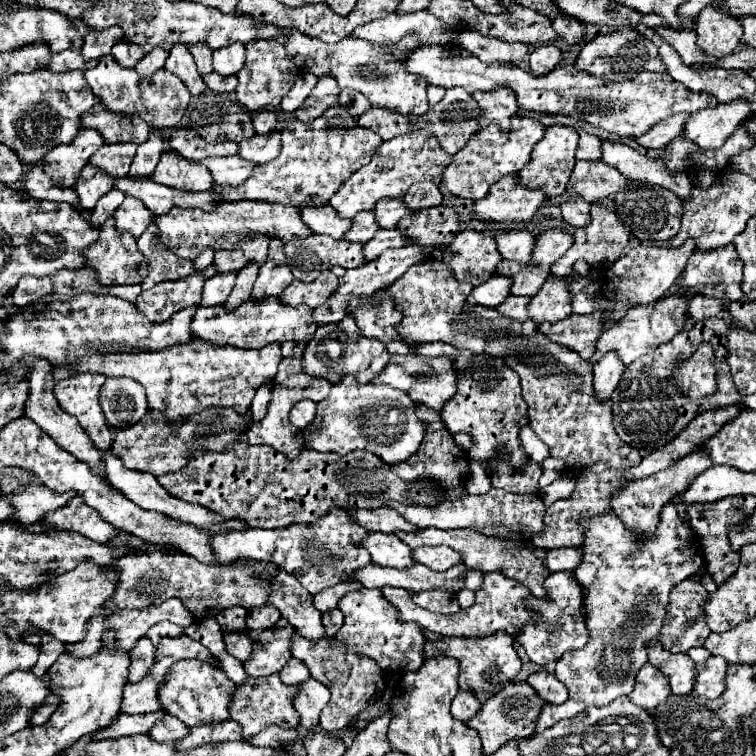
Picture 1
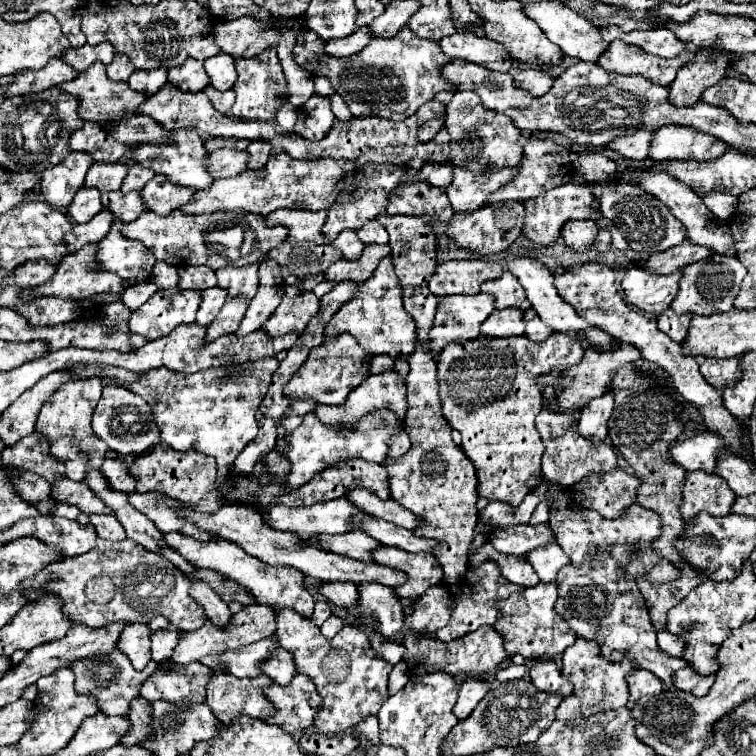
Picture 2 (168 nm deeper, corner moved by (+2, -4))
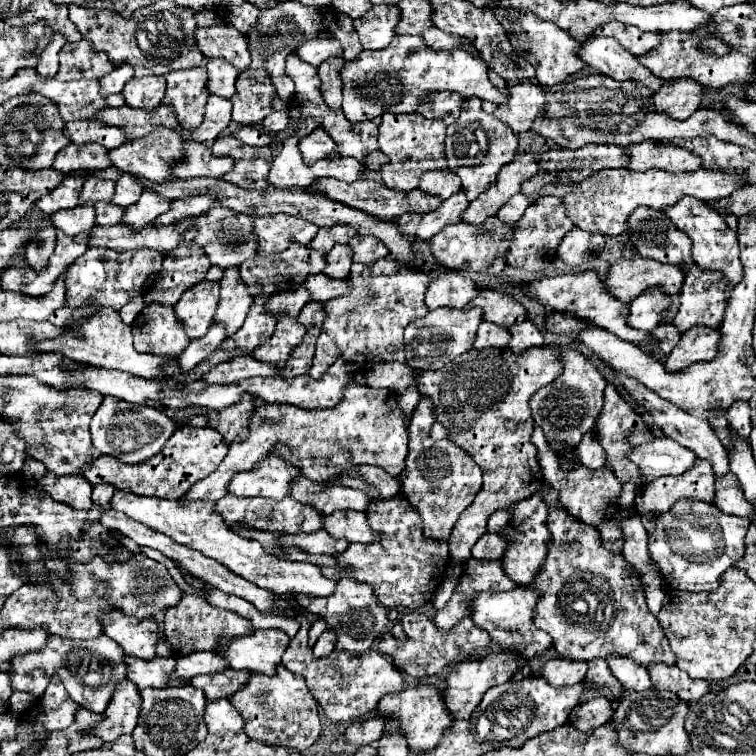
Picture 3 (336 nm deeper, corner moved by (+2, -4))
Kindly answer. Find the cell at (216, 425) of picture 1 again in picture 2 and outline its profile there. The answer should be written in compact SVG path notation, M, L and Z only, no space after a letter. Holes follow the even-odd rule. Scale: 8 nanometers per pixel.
M125 456L125 460L121 460L121 462L119 460L105 460L101 466L101 474L107 480L111 490L131 494L131 492L135 492L135 480L131 480L131 476L127 476L127 472L123 468L123 464L127 464L127 460L135 460L135 458Z

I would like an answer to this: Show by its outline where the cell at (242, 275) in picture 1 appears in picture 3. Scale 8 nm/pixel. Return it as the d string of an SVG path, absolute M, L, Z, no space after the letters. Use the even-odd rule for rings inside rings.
M213 324L209 328L209 332L199 338L199 340L191 340L191 344L181 352L179 356L179 366L187 372L191 368L195 368L199 362L203 362L225 338L225 332L223 332L223 324Z

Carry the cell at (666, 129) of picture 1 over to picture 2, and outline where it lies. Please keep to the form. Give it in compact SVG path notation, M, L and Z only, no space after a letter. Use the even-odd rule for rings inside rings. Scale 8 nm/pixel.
M635 130L629 136L619 136L605 144L605 148L617 152L621 158L643 162L647 160L647 144L651 144L651 130Z

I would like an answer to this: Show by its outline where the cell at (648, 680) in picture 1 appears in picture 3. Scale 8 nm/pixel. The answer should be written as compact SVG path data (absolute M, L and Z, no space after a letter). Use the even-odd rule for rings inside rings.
M619 656L607 658L607 664L609 664L613 676L623 684L623 688L625 688L627 692L653 688L651 680L649 680L649 672L647 672L643 666L631 662L631 660L627 660L627 658L619 658Z

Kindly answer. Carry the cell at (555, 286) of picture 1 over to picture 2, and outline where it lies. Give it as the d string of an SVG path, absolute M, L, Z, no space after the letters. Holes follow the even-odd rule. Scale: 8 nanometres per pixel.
M531 310L531 312L525 312L525 324L527 324L525 336L527 336L529 340L541 342L541 340L545 340L545 338L549 338L549 336L553 334L551 328L547 328L533 310Z

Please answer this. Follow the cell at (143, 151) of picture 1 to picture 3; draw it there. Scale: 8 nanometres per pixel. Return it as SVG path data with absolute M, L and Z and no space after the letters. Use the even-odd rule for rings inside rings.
M127 172L117 180L117 188L115 188L115 196L113 196L113 204L117 206L131 206L139 200L143 188L139 188L139 184L135 184L135 176L129 176Z

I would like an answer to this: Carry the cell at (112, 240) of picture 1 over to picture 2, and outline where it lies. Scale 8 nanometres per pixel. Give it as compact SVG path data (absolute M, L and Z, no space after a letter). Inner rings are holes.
M87 244L87 248L81 248L79 252L71 254L71 256L63 256L63 260L57 264L57 272L51 276L51 280L47 280L41 286L35 288L21 288L19 290L19 298L23 302L35 302L39 298L63 298L63 300L83 300L83 298L91 298L95 294L103 294L103 292L117 292L121 294L125 288L119 280L119 276L111 274L111 272L101 272L95 264L95 244Z

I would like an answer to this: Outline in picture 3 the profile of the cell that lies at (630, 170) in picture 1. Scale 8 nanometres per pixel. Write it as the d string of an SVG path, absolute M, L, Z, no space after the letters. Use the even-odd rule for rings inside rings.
M685 196L683 200L679 200L677 204L673 204L671 208L665 208L665 214L671 218L671 222L683 230L691 242L693 242L693 260L699 268L707 268L707 270L721 270L727 280L731 280L733 284L739 284L743 278L743 264L739 260L739 244L737 244L737 234L725 224L725 220L721 218L719 212L715 212L715 208L711 208L709 204L695 200L691 196Z

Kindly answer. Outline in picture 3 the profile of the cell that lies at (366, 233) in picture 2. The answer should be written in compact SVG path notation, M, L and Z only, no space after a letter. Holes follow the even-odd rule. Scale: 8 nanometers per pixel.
M357 234L351 240L351 248L353 248L353 262L361 262L361 264L371 264L379 258L389 256L389 248L375 236Z

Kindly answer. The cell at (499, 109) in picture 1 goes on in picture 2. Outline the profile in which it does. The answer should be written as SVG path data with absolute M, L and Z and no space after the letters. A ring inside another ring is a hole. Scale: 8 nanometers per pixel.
M457 90L451 102L447 104L445 114L447 114L447 130L451 136L449 162L453 166L481 174L487 168L507 168L519 164L519 156L523 152L519 128L511 124L509 116L487 110L475 92Z

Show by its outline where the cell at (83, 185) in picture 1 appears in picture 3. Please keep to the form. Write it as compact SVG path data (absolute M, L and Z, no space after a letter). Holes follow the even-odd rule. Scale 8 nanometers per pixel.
M79 204L69 210L59 210L51 218L57 230L63 230L67 236L77 236L95 226L95 208L93 204Z

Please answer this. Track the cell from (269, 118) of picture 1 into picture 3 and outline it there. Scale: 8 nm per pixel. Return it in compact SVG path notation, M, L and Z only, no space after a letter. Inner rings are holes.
M253 158L253 160L239 160L235 164L233 172L227 172L223 180L237 184L241 188L257 188L267 190L271 184L267 180L271 164L265 158Z

